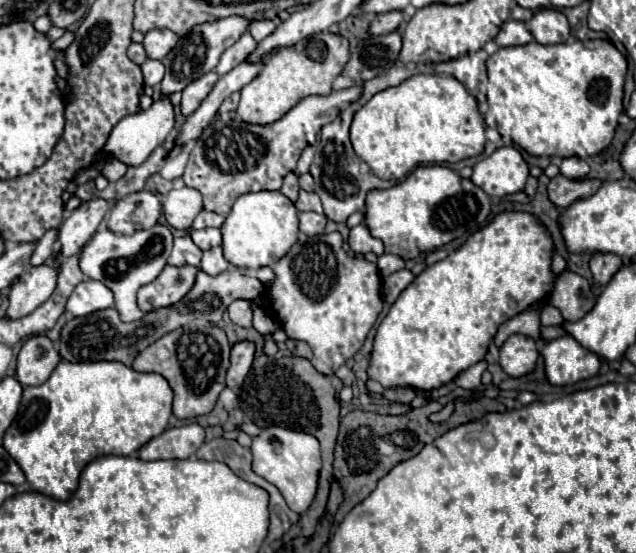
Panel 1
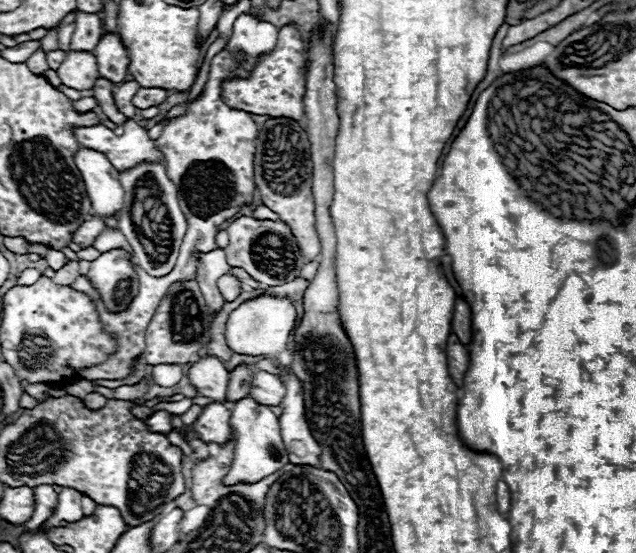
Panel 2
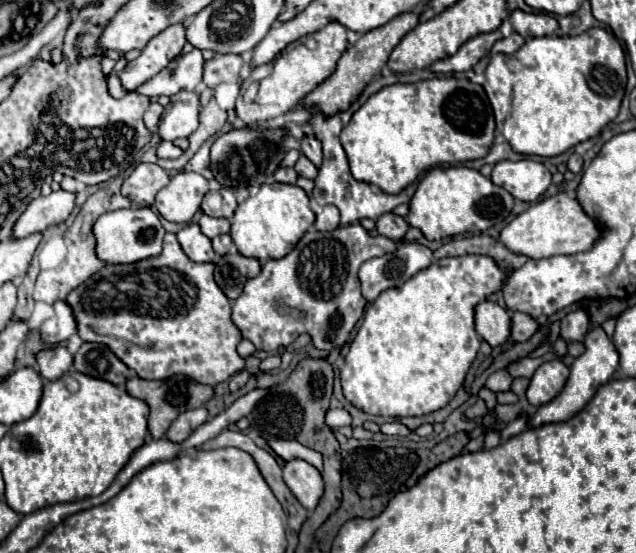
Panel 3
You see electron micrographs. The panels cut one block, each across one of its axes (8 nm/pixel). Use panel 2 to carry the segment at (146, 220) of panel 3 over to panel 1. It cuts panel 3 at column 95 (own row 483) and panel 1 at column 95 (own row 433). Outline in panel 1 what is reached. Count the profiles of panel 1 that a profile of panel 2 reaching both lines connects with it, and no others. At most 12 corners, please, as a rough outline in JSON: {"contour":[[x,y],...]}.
{"contour":[[98,230],[80,270],[114,292],[124,322],[142,318],[136,292],[166,266],[172,234]]}

